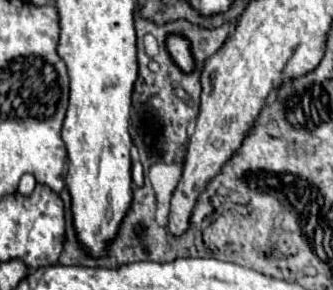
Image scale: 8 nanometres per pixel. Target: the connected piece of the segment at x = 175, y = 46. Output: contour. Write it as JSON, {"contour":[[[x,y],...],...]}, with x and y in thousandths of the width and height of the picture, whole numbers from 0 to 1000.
{"contour":[[[505,131],[505,179],[523,200],[523,214],[541,228],[541,241],[553,248],[577,248],[583,234],[583,207],[571,186],[571,152],[559,145],[559,131]]]}

